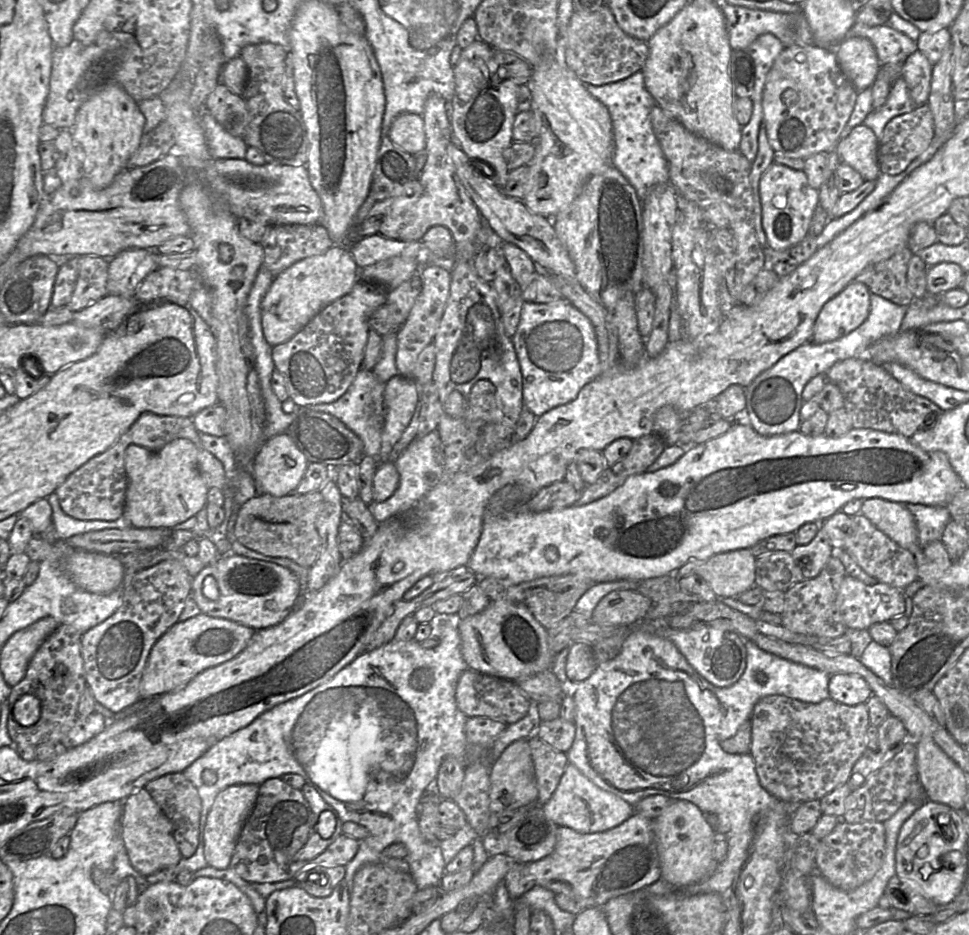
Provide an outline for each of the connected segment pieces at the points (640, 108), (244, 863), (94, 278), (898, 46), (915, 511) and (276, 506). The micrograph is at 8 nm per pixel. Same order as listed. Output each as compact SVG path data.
M642 71L604 85L585 84L588 92L609 111L613 129L612 165L628 180L642 201L652 187L669 183L668 163L656 139L650 112L656 104L646 90Z
M271 778L259 785L256 803L239 835L229 868L249 883L276 883L294 879L305 867L317 865L346 866L356 855L359 841L342 833L315 858L295 861L295 854L306 844L312 827L312 809L301 789L295 789L281 778Z
M79 256L65 259L77 259L77 280L69 302L65 305L77 312L108 294L109 259L99 256Z
M855 23L849 30L848 37L863 37L874 45L880 65L888 63L904 64L906 59L918 50L917 41L887 24L869 27Z
M902 503L912 513L917 526L918 544L925 548L933 541L940 541L946 525L952 520L944 506Z
M319 491L291 493L283 497L259 494L250 498L238 509L233 529L234 540L266 556L287 558L310 568L321 552L316 520L322 509L322 499Z

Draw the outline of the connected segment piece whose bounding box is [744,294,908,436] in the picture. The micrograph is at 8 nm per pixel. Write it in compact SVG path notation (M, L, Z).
M871 294L869 315L858 328L839 339L823 344L813 344L808 341L780 358L744 389L748 425L762 436L798 431L801 423L799 412L803 404L802 391L808 381L817 375L824 375L840 361L864 357L870 346L898 333L907 309L908 306L898 306Z

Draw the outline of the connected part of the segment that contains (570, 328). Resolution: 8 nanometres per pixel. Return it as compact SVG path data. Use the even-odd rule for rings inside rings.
M564 298L549 303L523 302L520 321L511 340L522 373L524 408L536 417L574 400L583 386L601 374L594 327L580 310Z

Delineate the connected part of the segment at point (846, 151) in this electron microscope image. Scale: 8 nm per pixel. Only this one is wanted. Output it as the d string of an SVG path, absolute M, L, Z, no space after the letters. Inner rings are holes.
M860 124L852 128L850 133L842 139L840 135L840 141L836 145L836 152L840 158L840 162L854 168L864 181L877 181L881 174L878 163L878 146L879 139L874 132L864 124Z

